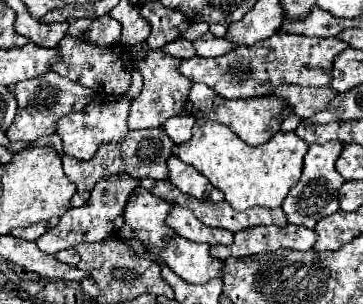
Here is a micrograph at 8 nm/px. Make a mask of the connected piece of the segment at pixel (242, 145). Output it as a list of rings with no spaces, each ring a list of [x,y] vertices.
[[[196,120],[192,128],[192,138],[184,144],[178,146],[178,156],[192,164],[200,174],[204,174],[212,186],[216,186],[222,194],[224,200],[234,208],[234,210],[246,210],[252,206],[264,206],[264,208],[280,208],[288,190],[298,182],[302,174],[302,160],[308,150],[308,144],[302,142],[294,132],[276,132],[266,144],[262,146],[248,146],[244,140],[240,140],[234,132],[230,132],[224,124],[212,122],[212,120]]]

